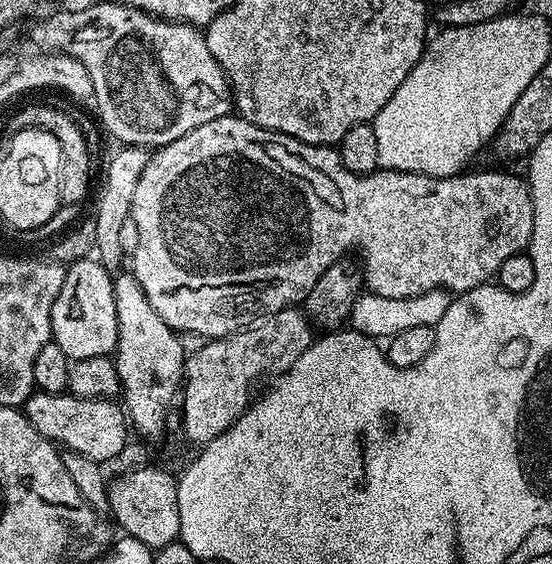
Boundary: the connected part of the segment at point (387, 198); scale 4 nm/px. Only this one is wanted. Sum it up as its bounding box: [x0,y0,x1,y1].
[130,114,534,338]

